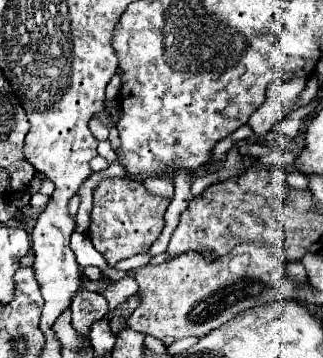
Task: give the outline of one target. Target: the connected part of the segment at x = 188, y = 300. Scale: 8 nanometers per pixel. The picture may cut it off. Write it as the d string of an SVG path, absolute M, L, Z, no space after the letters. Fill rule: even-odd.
M262 242L236 246L230 254L208 262L198 252L186 252L162 264L134 270L140 284L140 306L134 312L134 330L160 340L206 336L236 314L280 300L302 300L300 288L286 278L282 250Z

